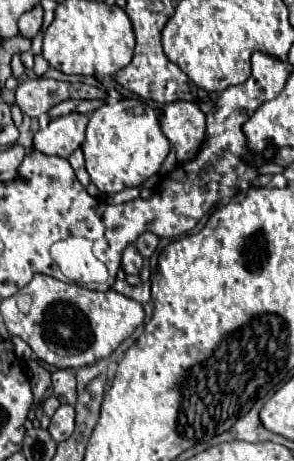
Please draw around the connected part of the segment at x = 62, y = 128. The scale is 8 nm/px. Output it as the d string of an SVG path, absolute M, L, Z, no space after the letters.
M71 112L67 116L51 120L47 126L35 132L35 148L49 156L71 156L85 140L85 128L89 118L85 114Z

